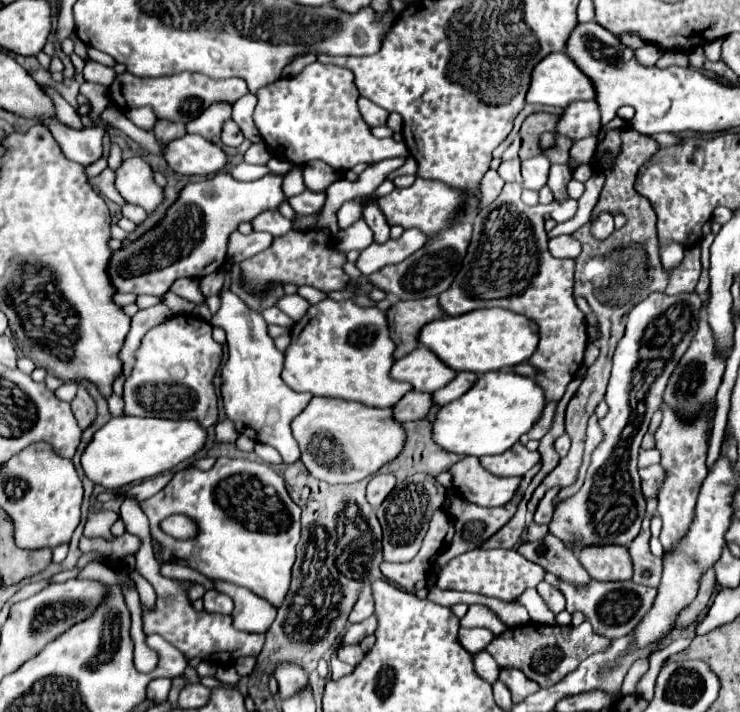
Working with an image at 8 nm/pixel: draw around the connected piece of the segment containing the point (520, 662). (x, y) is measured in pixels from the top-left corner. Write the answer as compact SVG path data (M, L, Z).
M583 622L581 626L539 626L539 624L525 624L517 628L507 628L499 636L495 636L487 646L485 652L489 652L501 668L517 668L527 678L537 682L541 688L553 686L563 676L573 672L587 656L607 650L611 640L605 636L599 636L593 632L589 622Z

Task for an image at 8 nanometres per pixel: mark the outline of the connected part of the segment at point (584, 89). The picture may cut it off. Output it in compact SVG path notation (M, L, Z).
M549 54L531 74L527 104L555 102L547 106L563 108L573 100L595 100L595 86L567 54Z

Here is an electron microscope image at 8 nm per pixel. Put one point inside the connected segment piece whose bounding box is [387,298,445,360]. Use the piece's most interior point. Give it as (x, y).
(406, 319)

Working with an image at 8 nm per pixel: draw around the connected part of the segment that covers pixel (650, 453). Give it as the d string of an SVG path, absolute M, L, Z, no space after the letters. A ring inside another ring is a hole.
M653 448L653 450L641 450L641 452L639 452L639 468L657 464L659 460L661 460L661 454L655 452L655 448Z

